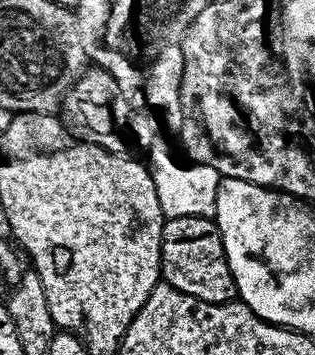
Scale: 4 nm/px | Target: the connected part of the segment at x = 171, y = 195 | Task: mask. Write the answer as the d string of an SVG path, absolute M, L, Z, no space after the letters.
M160 135L153 141L148 150L148 165L156 185L161 211L168 219L178 217L209 217L215 213L216 191L221 181L221 174L205 160L194 161L186 155L176 143L172 143L168 135Z

